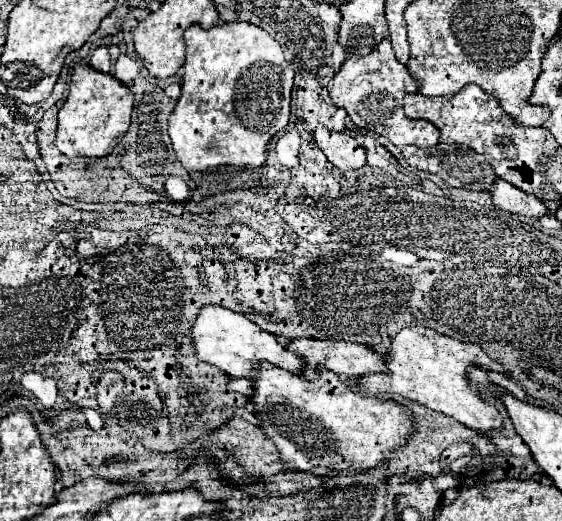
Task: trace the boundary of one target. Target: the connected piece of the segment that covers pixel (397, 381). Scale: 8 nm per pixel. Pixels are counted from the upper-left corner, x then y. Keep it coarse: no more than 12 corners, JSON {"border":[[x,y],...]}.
{"border":[[403,328],[361,392],[401,394],[481,434],[499,410],[469,384],[505,374],[479,346]]}

